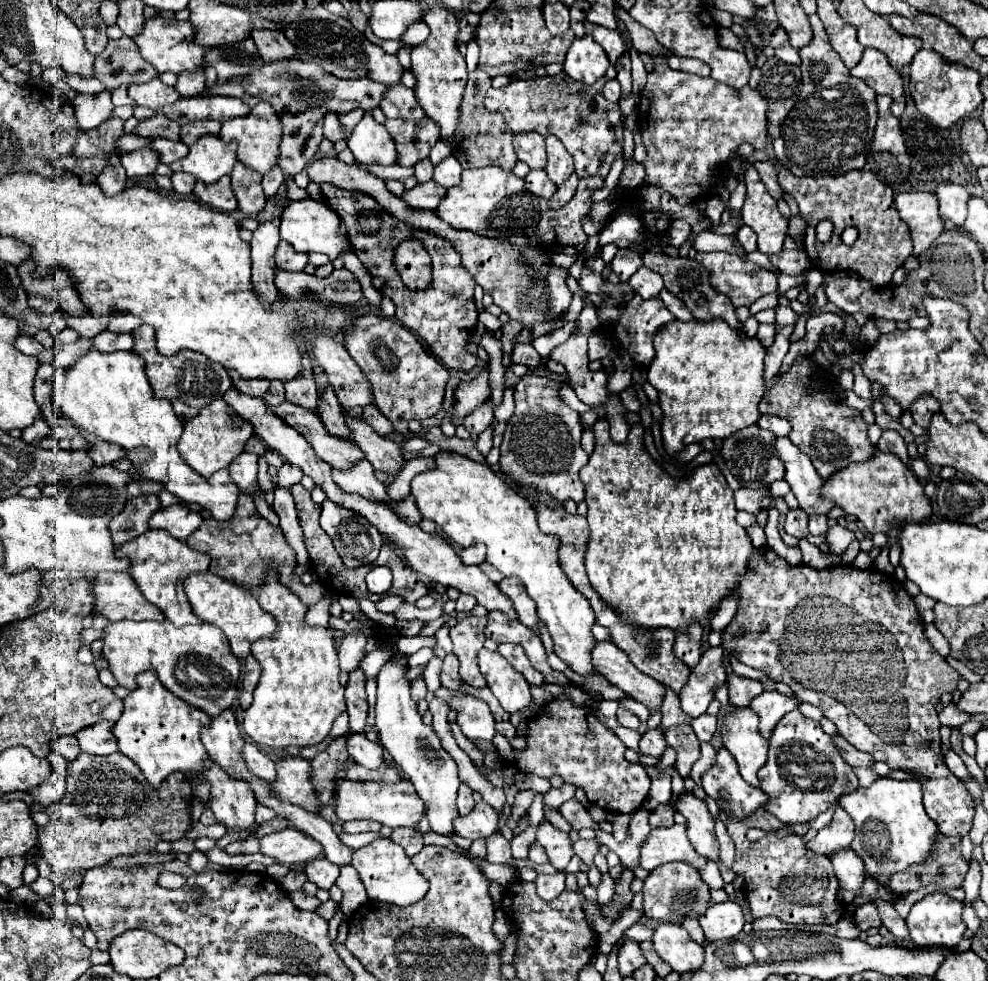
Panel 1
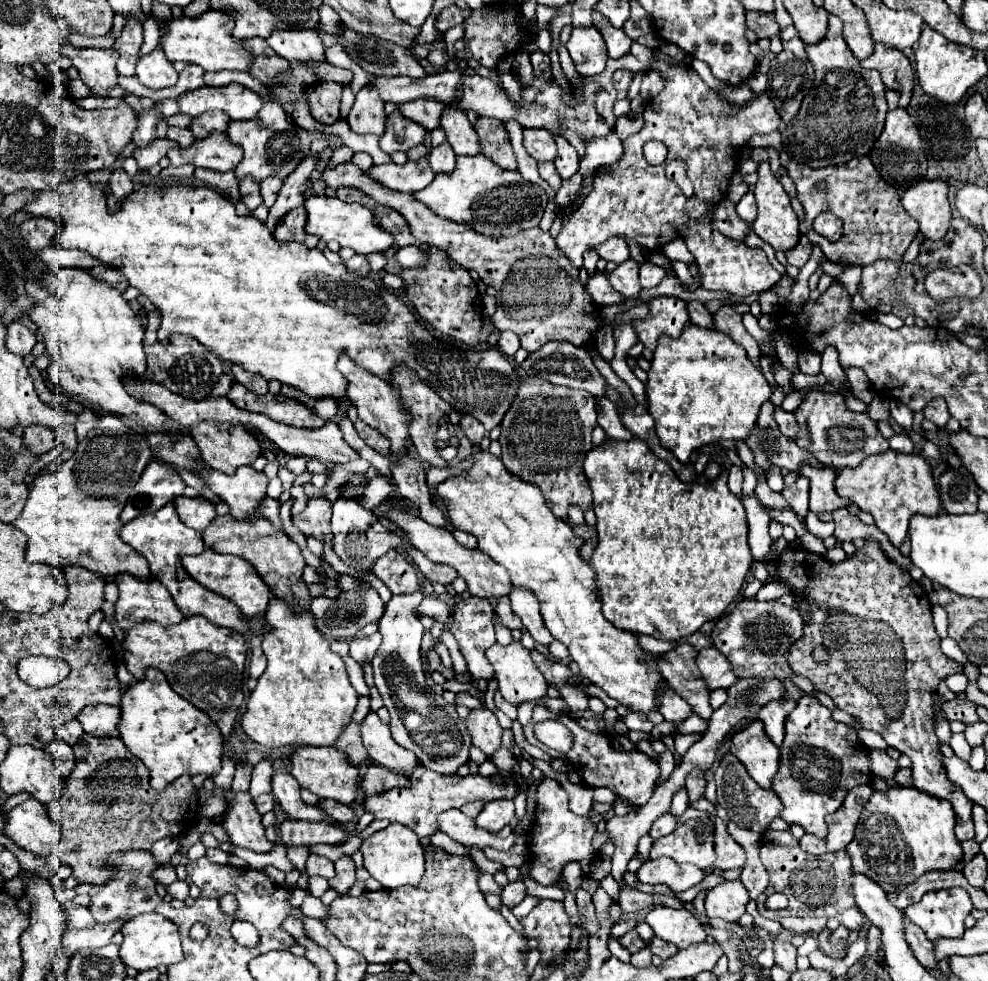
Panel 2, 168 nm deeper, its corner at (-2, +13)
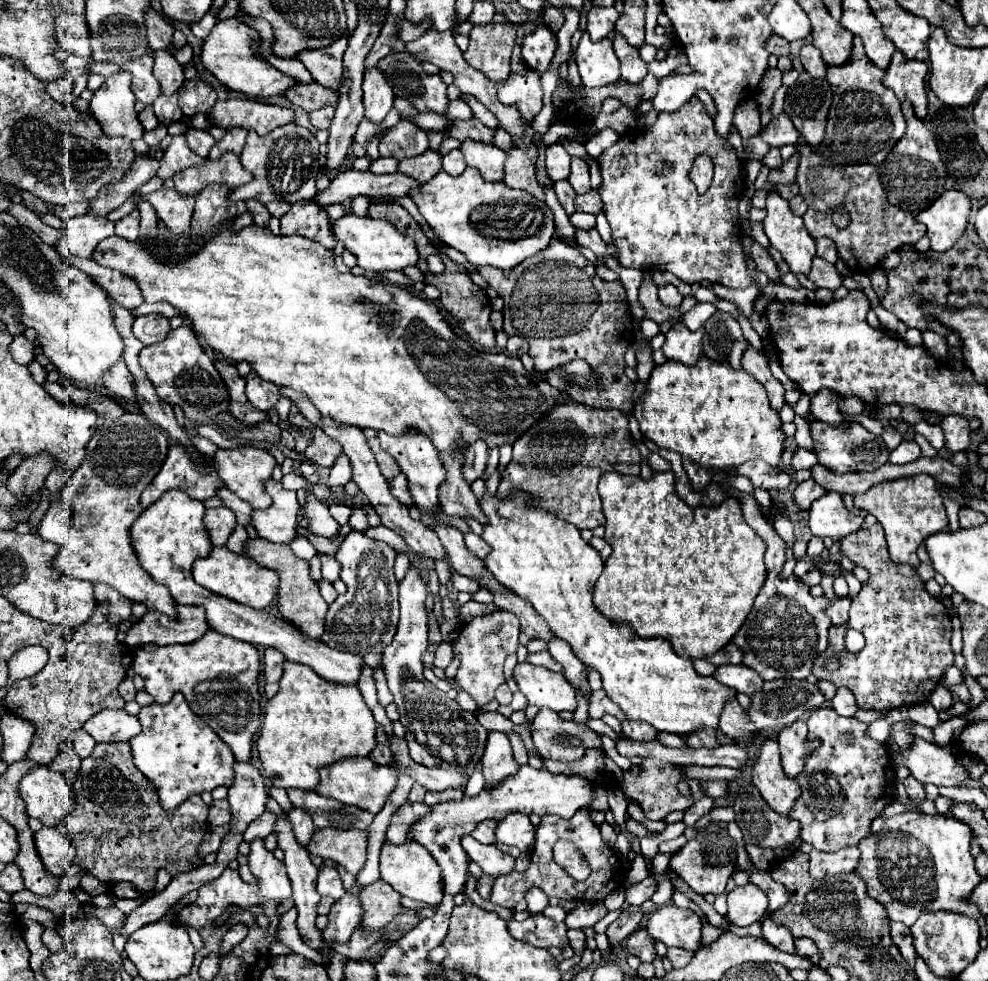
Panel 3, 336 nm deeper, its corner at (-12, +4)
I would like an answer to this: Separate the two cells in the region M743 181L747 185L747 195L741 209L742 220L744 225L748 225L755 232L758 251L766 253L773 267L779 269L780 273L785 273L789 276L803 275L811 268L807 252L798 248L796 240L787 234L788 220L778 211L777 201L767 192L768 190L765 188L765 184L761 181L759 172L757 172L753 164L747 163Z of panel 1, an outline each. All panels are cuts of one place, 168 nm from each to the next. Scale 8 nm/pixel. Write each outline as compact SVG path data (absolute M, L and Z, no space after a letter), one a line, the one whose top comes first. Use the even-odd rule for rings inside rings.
M747 163L743 181L747 195L741 209L744 225L755 232L758 251L766 255L779 254L783 250L788 231L788 220L778 211L777 201L769 195L759 172Z
M785 236L781 253L768 256L775 269L789 276L803 275L811 268L807 252L798 248L795 241L793 237Z

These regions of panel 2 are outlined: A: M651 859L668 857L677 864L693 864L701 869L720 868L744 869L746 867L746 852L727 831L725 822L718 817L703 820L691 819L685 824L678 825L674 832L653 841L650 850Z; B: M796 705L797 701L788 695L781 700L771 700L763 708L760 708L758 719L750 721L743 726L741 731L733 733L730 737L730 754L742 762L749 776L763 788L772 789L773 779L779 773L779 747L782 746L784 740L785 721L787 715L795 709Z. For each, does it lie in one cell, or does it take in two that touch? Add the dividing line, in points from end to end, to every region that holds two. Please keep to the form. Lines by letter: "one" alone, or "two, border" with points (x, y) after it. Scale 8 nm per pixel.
A: two, border (714, 817), (713, 849), (715, 858), (713, 867)
B: two, border (757, 719), (763, 724), (765, 735), (778, 747)

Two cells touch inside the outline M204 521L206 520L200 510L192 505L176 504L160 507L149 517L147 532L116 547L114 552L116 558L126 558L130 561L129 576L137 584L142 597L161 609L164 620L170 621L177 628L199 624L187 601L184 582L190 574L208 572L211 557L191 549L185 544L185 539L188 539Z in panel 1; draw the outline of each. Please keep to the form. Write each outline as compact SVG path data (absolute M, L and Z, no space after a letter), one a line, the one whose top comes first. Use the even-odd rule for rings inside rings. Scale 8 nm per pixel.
M188 504L160 507L148 519L149 529L163 529L175 539L185 539L206 521L199 509Z
M148 529L140 537L116 547L114 554L116 558L130 561L129 576L137 584L142 597L161 609L164 620L170 621L177 628L199 624L187 601L184 582L190 574L208 572L211 563L209 555L194 551L184 541L175 539L163 529Z

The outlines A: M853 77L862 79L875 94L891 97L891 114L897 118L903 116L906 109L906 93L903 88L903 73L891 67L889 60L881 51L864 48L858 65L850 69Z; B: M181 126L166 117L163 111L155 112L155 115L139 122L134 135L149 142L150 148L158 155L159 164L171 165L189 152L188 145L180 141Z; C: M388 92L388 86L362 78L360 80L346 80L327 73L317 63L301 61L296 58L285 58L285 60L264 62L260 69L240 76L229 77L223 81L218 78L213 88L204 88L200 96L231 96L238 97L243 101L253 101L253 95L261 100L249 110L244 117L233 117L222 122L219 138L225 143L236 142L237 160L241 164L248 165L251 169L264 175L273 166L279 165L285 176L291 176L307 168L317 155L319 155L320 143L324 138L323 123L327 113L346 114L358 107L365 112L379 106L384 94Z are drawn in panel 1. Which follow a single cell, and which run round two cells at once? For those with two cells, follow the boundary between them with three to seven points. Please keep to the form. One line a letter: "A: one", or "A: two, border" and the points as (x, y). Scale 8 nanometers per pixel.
A: one
B: two, border (179, 141), (167, 138), (154, 138), (149, 143)
C: two, border (264, 101), (272, 107), (281, 126), (281, 138), (276, 163)

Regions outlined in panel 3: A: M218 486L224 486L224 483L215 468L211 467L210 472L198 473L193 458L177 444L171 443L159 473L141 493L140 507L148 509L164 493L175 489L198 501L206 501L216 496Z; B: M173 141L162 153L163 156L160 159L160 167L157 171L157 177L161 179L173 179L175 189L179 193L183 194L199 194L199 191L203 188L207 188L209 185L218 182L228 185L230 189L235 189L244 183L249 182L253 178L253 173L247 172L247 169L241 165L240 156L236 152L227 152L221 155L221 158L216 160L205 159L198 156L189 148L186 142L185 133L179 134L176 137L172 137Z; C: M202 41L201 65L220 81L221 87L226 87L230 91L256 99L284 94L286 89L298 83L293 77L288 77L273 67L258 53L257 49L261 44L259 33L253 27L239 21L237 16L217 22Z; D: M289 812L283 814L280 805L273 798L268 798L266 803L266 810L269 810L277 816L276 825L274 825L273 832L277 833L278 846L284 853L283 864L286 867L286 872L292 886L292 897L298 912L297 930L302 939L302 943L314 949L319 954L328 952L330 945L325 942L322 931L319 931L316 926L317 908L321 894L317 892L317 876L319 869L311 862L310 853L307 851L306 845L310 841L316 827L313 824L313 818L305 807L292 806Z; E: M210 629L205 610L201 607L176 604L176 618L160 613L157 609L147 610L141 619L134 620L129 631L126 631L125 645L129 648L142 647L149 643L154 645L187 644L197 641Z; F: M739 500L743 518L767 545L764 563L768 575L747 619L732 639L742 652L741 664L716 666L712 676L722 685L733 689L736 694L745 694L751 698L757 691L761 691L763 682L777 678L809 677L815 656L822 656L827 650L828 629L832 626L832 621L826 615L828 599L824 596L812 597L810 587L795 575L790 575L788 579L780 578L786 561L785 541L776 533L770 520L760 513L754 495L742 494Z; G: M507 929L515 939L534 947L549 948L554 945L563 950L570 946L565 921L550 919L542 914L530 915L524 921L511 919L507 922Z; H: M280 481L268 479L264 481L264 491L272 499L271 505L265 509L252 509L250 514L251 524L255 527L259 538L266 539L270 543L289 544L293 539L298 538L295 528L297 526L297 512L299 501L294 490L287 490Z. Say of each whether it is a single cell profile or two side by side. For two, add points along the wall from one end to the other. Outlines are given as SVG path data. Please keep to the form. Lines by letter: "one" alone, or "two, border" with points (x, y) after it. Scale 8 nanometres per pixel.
A: one
B: two, border (203, 161), (197, 165), (189, 165), (178, 169), (172, 175), (172, 178)
C: one
D: two, border (286, 814), (294, 837), (305, 847)
E: one
F: two, border (741, 664), (744, 663), (752, 668), (764, 681)
G: one
H: one

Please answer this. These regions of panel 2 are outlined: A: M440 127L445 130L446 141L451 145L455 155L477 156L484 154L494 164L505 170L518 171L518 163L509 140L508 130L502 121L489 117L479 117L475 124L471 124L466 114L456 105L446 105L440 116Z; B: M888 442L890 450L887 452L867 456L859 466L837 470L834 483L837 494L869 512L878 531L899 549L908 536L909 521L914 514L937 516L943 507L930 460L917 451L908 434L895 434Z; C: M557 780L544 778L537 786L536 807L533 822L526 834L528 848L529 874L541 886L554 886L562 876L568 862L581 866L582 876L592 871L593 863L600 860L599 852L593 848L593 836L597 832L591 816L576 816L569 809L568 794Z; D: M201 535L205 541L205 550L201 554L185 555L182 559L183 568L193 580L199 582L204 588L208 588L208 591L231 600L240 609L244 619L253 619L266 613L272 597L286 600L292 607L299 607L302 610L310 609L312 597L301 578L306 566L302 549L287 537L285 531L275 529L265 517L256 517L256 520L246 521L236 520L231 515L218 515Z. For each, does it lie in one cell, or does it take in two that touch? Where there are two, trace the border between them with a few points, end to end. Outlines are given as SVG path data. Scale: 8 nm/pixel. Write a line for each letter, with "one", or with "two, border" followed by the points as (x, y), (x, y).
A: two, border (474, 124), (473, 128), (478, 136), (482, 152)
B: two, border (890, 449), (905, 453), (917, 451)
C: one
D: two, border (206, 547), (221, 553), (235, 553), (246, 559), (270, 590), (272, 596)

